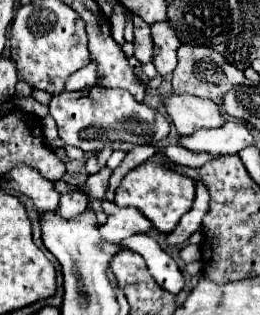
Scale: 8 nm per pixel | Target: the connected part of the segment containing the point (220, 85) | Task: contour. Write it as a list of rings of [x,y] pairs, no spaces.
[[[188,43],[180,45],[178,65],[172,71],[172,87],[176,93],[190,93],[202,99],[220,101],[226,91],[240,83],[244,83],[244,73],[238,71],[232,63],[226,63],[218,51],[210,51],[210,47],[190,47]]]

